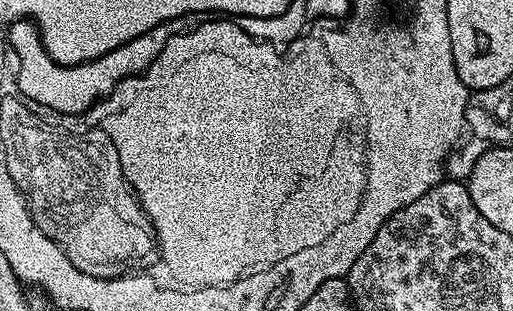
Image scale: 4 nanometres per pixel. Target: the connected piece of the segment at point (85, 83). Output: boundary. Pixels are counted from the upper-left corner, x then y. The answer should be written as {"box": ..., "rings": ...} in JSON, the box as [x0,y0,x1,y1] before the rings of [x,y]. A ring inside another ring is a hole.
{"box":[29,20,167,116],"rings":[[[167,20],[153,22],[151,28],[145,28],[137,34],[121,40],[119,44],[107,48],[107,50],[119,50],[119,52],[107,56],[103,62],[99,58],[83,58],[79,62],[68,60],[60,65],[53,56],[49,56],[46,48],[43,47],[42,33],[32,33],[29,45],[35,50],[36,105],[44,111],[45,109],[56,110],[55,114],[59,116],[66,116],[71,110],[80,110],[80,107],[87,106],[91,102],[91,98],[95,98],[95,94],[103,94],[104,90],[108,90],[111,82],[115,82],[115,78],[119,78],[119,74],[127,74],[127,70],[139,70],[139,66],[143,66],[143,62],[148,62],[148,59],[159,50],[159,38],[163,38],[163,34],[167,34]]]}

